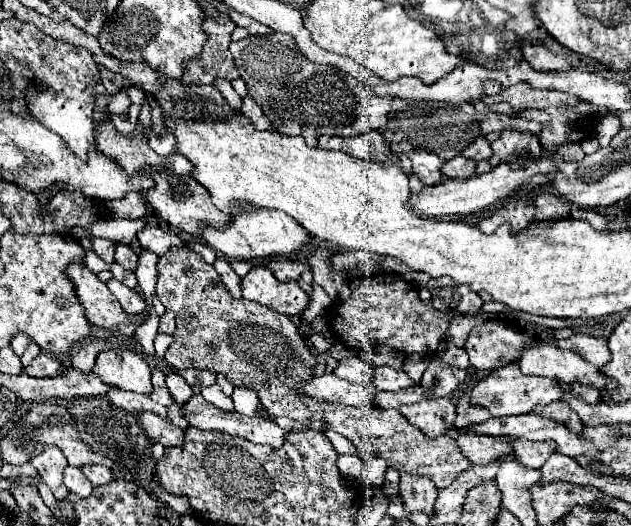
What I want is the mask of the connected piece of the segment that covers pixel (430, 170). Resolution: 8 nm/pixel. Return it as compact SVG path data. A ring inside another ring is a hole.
M399 147L399 153L405 153L411 159L413 175L417 175L423 185L437 185L441 181L441 165L445 163L441 157L421 149L405 151L403 147Z

